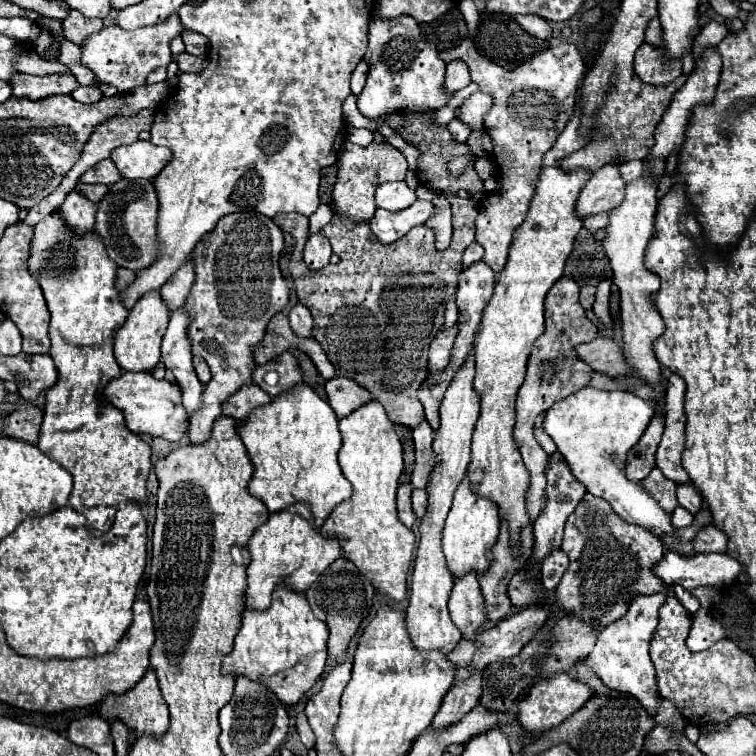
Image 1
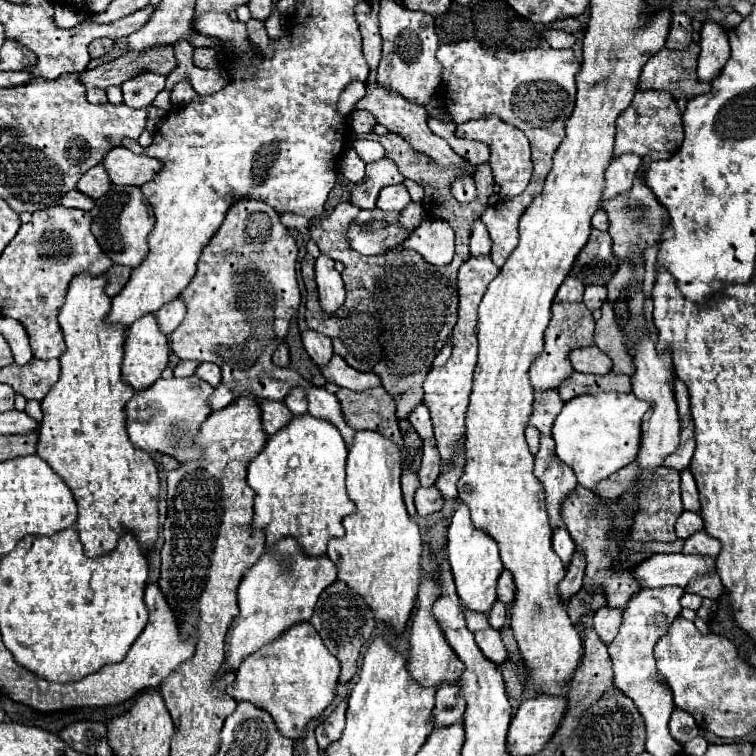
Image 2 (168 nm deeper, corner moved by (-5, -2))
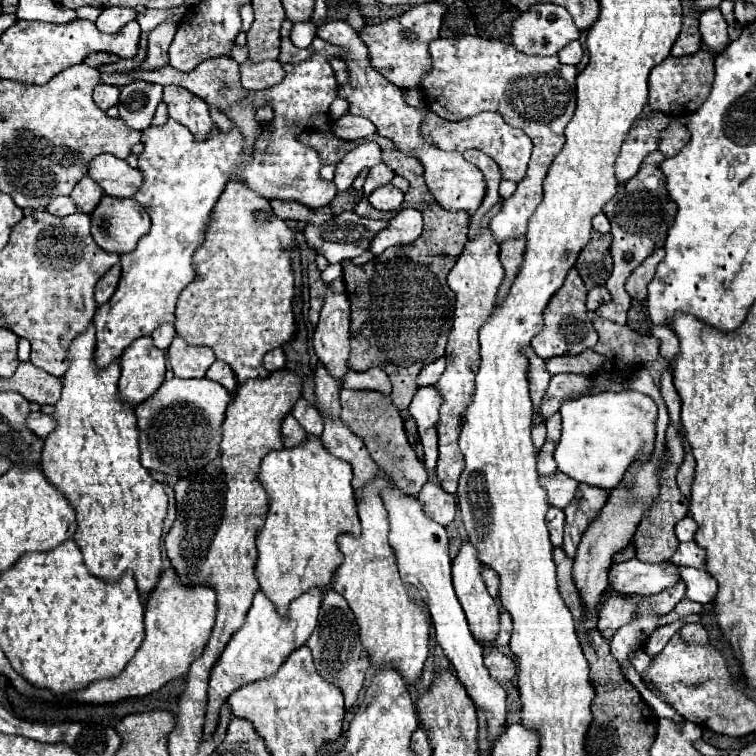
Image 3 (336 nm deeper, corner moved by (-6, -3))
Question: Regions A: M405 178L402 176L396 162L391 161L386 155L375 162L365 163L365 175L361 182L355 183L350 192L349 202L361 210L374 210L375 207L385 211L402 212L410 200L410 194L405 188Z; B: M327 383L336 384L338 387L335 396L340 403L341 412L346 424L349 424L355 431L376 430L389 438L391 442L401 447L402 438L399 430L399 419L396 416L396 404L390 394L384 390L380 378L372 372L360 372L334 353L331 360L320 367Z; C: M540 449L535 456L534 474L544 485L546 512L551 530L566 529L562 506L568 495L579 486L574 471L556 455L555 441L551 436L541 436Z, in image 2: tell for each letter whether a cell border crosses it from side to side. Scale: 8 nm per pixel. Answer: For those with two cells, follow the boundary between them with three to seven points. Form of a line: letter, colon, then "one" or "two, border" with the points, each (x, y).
A: two, border (402, 184), (386, 185), (377, 195), (376, 206)
B: two, border (380, 385), (366, 388), (362, 391), (339, 387)
C: one

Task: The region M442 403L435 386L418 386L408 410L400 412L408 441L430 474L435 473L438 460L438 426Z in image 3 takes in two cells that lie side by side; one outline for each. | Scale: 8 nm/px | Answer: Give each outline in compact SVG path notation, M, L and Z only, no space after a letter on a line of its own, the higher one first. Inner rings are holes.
M418 386L408 407L409 414L418 427L419 440L424 450L423 462L430 474L435 473L438 460L438 426L442 403L435 386Z
M408 410L400 412L400 415L402 415L408 441L413 447L413 449L416 451L418 458L423 461L424 450L422 450L422 445L419 440L418 427L416 426L415 419L412 419L412 416L411 414L409 414Z

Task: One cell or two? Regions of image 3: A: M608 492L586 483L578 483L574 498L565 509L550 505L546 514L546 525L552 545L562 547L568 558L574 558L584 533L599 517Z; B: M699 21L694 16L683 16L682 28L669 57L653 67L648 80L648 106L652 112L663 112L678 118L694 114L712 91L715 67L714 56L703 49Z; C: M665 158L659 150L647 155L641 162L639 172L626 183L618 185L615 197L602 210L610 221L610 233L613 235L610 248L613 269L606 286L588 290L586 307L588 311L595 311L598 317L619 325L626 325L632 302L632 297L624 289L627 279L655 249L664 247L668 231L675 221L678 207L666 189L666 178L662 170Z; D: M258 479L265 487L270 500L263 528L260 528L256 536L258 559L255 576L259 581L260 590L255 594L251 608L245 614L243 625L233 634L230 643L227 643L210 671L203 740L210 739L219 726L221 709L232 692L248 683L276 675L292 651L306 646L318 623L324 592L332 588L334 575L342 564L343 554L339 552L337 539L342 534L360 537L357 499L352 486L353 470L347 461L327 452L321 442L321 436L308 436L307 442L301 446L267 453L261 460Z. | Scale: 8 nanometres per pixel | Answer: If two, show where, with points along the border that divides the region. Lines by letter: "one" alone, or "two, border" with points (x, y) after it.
A: two, border (562, 510), (564, 515), (562, 546)
B: two, border (702, 49), (681, 56), (670, 54)
C: two, border (606, 286), (605, 288), (610, 294), (610, 299), (595, 311)
D: two, border (260, 589), (283, 616), (287, 613), (288, 606), (309, 588), (316, 587), (324, 591)

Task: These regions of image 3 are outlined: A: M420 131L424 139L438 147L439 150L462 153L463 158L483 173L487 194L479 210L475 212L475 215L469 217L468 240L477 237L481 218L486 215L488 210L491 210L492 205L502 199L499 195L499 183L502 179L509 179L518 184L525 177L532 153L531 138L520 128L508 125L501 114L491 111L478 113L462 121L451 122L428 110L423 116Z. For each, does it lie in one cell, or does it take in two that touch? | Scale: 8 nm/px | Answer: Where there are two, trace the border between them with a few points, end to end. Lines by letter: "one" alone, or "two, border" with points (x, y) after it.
A: two, border (462, 153), (468, 148), (477, 148), (488, 154), (498, 165), (502, 178)

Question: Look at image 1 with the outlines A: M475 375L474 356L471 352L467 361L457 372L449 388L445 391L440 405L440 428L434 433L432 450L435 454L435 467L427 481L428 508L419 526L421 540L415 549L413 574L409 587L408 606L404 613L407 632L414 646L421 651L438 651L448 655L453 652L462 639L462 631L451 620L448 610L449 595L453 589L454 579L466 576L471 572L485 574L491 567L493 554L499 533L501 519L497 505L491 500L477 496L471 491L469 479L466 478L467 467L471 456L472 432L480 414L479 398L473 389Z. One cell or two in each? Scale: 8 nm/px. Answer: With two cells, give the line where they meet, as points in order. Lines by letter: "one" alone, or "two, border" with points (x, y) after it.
A: two, border (465, 478), (454, 491), (441, 534), (441, 548), (446, 566), (454, 578)

